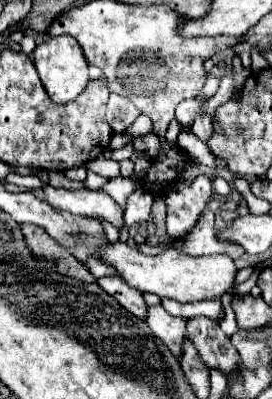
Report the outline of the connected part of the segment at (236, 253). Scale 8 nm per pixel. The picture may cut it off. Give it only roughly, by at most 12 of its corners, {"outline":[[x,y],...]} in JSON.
{"outline":[[203,211],[197,227],[177,239],[173,249],[193,257],[245,253],[237,245],[217,241],[213,211]]}

